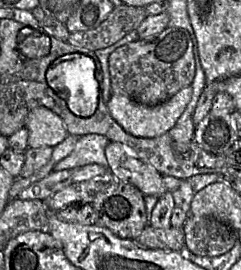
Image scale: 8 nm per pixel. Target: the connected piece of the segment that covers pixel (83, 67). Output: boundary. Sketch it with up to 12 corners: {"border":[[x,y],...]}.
{"border":[[88,55],[57,58],[47,84],[77,116],[98,108],[100,84]]}

